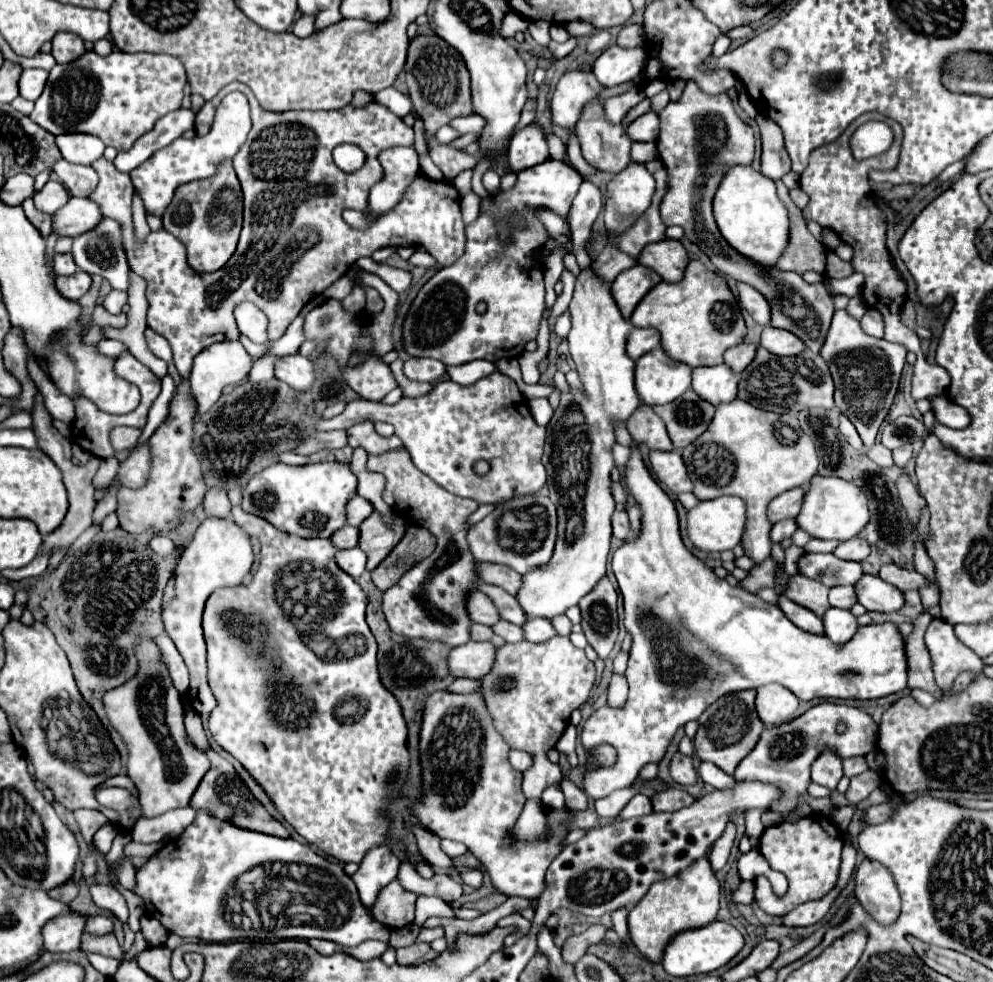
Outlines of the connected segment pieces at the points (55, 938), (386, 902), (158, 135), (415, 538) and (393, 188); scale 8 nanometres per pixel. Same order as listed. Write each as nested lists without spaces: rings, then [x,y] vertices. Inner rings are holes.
[[[67,912],[55,916],[47,926],[43,926],[45,950],[51,952],[71,952],[79,948],[85,916],[81,912]]]
[[[397,880],[385,886],[373,906],[373,918],[389,930],[399,930],[413,924],[415,902],[419,894],[405,890]]]
[[[185,108],[167,114],[167,118],[161,118],[151,132],[143,134],[135,142],[135,146],[131,150],[117,154],[117,158],[113,160],[115,168],[119,172],[123,172],[123,174],[131,174],[131,170],[135,170],[147,158],[151,158],[151,154],[155,154],[157,150],[165,148],[175,138],[183,136],[183,132],[191,130],[193,128],[193,120],[195,120],[195,112],[193,110],[185,110]]]
[[[409,526],[403,540],[391,550],[391,554],[371,572],[375,586],[385,592],[397,580],[411,570],[417,562],[431,556],[435,550],[435,538],[423,526]]]
[[[412,147],[387,148],[379,156],[385,178],[369,194],[369,210],[373,216],[389,212],[403,196],[405,188],[413,182],[415,174],[419,172],[417,152]]]

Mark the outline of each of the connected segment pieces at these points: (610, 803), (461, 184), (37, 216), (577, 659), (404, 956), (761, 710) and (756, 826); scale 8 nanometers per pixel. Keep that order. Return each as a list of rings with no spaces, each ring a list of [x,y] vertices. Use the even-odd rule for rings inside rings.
[[[631,788],[615,790],[609,796],[595,800],[595,810],[603,818],[617,818],[619,812],[621,812],[621,808],[631,800],[633,794],[635,794],[635,790],[631,790]]]
[[[465,170],[465,172],[461,172],[455,180],[453,180],[453,184],[455,184],[455,188],[459,190],[459,194],[461,196],[465,196],[465,194],[469,194],[471,192],[471,170]]]
[[[27,198],[21,206],[23,206],[23,210],[25,210],[25,216],[33,222],[33,226],[39,228],[41,234],[47,238],[49,232],[51,232],[51,216],[39,212],[39,210],[33,206],[33,200],[31,200],[31,198]]]
[[[555,636],[547,642],[505,644],[497,650],[493,670],[481,678],[481,694],[493,716],[495,728],[503,734],[507,744],[535,756],[529,770],[523,772],[523,794],[527,798],[541,798],[543,790],[559,784],[563,774],[559,764],[547,760],[547,750],[555,748],[569,716],[579,708],[595,684],[595,666],[585,652],[575,648],[567,636]]]
[[[411,944],[407,948],[397,950],[397,962],[399,964],[417,964],[425,954],[429,952],[429,944]]]
[[[767,684],[757,690],[755,706],[757,706],[757,714],[763,720],[763,724],[767,728],[773,728],[793,718],[799,706],[799,700],[787,688],[779,684]]]
[[[751,809],[745,812],[745,826],[746,834],[750,837],[759,838],[763,833],[765,827],[761,821],[763,811],[758,809]]]

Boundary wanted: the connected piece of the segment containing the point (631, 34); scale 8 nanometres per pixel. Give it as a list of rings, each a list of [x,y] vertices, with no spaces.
[[[633,24],[633,26],[625,26],[621,32],[619,32],[619,38],[617,38],[617,44],[621,46],[637,46],[637,44],[645,44],[645,38],[643,38],[643,26],[641,24]]]

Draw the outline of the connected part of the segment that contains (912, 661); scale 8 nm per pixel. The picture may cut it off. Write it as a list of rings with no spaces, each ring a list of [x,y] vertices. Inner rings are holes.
[[[921,614],[913,622],[913,632],[905,638],[905,656],[907,656],[907,672],[909,672],[909,688],[923,688],[931,692],[935,698],[941,696],[941,690],[937,688],[933,680],[931,660],[929,652],[923,642],[923,634],[931,622],[929,614]]]

